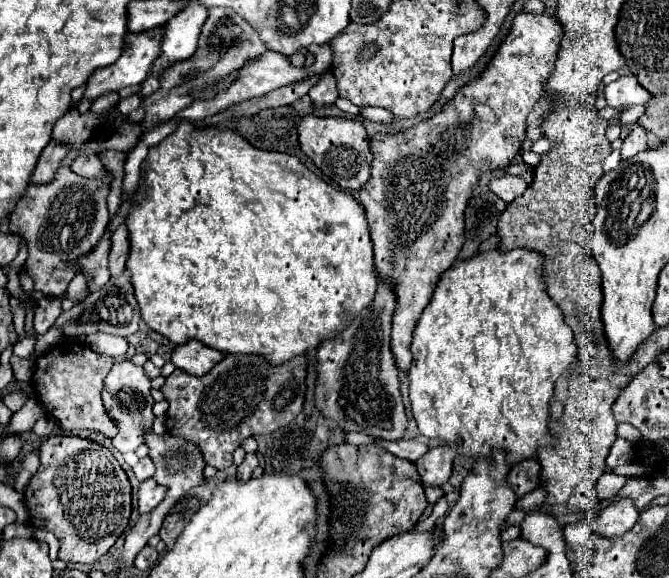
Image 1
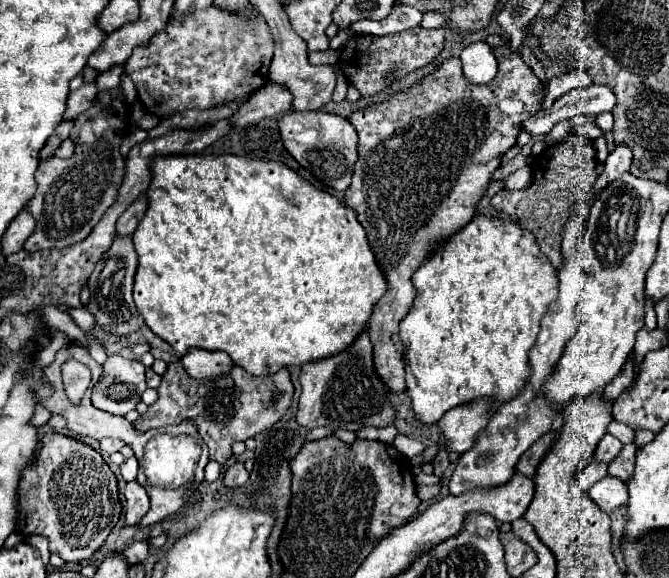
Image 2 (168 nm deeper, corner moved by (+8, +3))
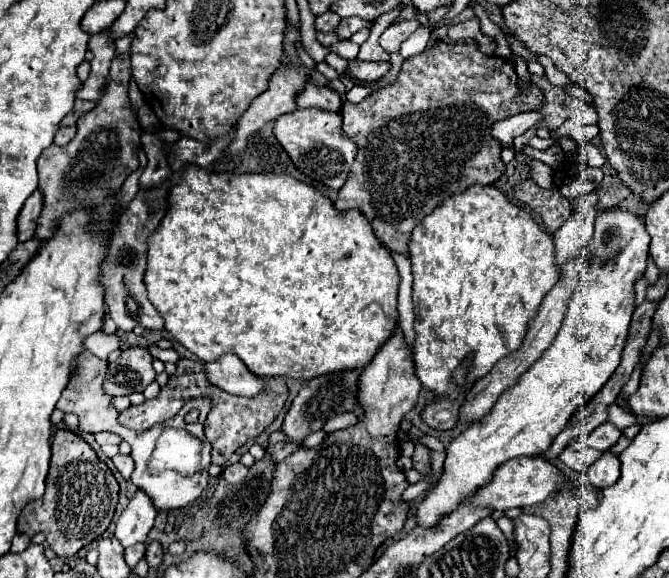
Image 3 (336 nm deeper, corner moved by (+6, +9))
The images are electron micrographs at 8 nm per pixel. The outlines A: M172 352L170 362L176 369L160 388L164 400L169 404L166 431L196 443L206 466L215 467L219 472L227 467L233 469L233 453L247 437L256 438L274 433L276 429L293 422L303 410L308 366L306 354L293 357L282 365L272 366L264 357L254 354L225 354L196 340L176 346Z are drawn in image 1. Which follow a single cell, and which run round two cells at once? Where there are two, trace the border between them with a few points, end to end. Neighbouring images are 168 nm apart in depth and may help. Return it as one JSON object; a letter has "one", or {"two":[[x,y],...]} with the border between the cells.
{"A":{"two":[[226,354],[219,362],[200,376],[190,374],[182,368],[176,368]]}}

